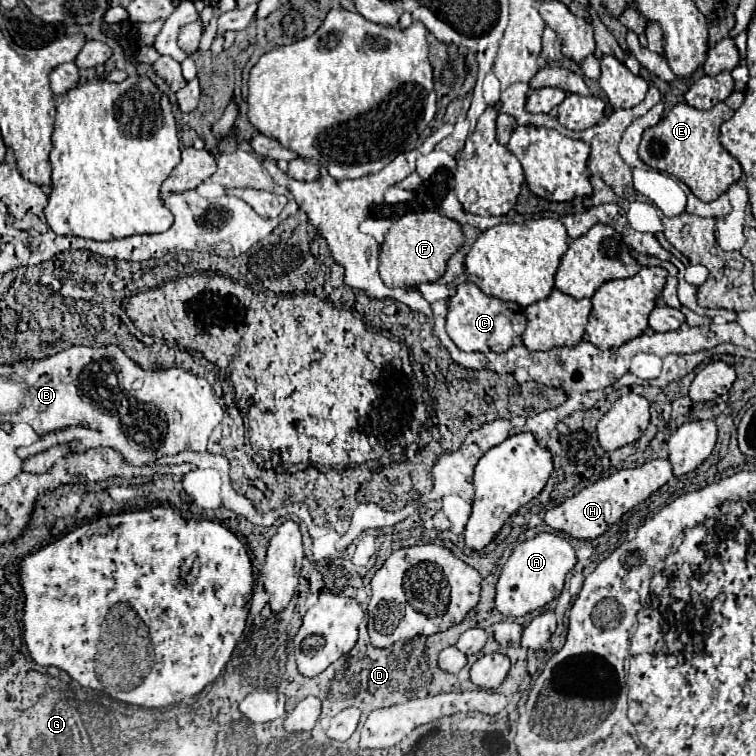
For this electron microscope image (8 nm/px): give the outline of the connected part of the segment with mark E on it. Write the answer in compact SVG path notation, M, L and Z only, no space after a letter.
M687 103L675 105L655 127L643 133L639 145L639 157L653 169L661 169L681 179L701 201L713 201L737 183L741 177L739 161L723 149L719 141L719 127L733 117L733 109L725 103L717 103L709 111L699 111Z

